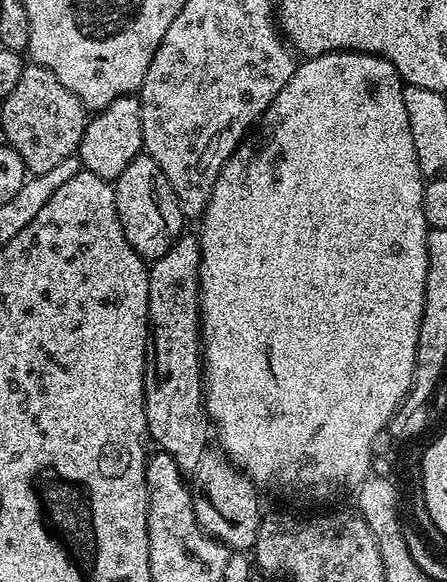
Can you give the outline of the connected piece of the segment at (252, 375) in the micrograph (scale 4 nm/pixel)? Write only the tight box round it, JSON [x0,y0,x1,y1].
[199,51,431,499]

